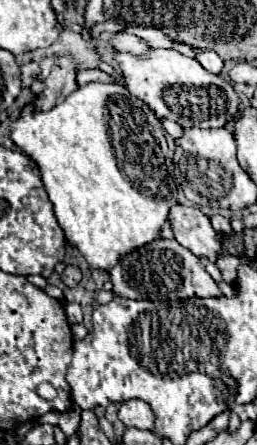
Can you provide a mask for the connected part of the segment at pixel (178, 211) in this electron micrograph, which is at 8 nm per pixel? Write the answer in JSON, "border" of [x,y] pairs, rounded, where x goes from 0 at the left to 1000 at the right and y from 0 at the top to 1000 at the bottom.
{"border":[[[685,461],[669,465],[654,492],[669,501],[677,533],[700,551],[739,560],[770,578],[786,573],[809,587],[840,591],[864,546],[817,506],[817,492],[770,465]]]}

